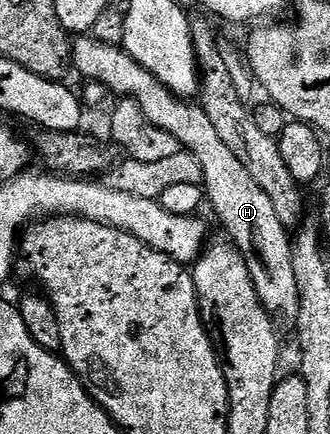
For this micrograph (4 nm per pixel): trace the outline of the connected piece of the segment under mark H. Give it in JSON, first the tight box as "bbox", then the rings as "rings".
{"bbox":[72,35,300,330],"rings":[[[78,35],[73,38],[72,65],[73,68],[74,65],[78,68],[80,76],[87,77],[85,79],[87,82],[102,85],[111,94],[118,93],[119,98],[131,97],[133,101],[140,103],[144,115],[148,115],[151,123],[168,131],[177,139],[179,146],[190,152],[200,163],[205,200],[214,208],[214,213],[222,220],[223,227],[230,232],[229,240],[246,258],[246,266],[250,269],[254,286],[260,295],[260,303],[268,311],[270,318],[283,330],[285,330],[284,328],[293,330],[298,323],[300,295],[296,291],[296,275],[292,275],[292,255],[290,254],[292,237],[291,234],[286,234],[289,233],[288,226],[282,222],[280,215],[276,215],[276,207],[272,207],[272,199],[268,199],[268,195],[264,195],[264,191],[260,191],[260,183],[256,183],[256,179],[252,179],[252,175],[248,173],[248,167],[244,167],[244,163],[240,163],[240,159],[232,153],[232,147],[228,147],[228,143],[224,143],[224,139],[220,139],[219,132],[212,125],[212,119],[202,109],[201,104],[190,99],[176,97],[171,89],[164,87],[164,83],[160,83],[160,79],[156,79],[156,75],[152,75],[152,71],[148,71],[138,63],[130,53],[122,48],[121,44],[109,45],[95,35]]]}

